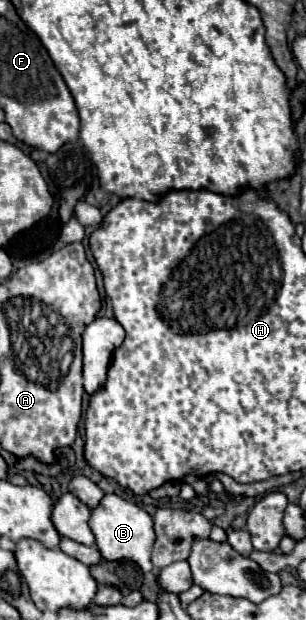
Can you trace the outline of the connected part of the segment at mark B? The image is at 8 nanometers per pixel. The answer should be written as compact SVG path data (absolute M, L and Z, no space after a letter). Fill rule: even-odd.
M105 494L101 502L91 510L89 528L99 540L97 548L103 558L109 558L109 560L125 558L125 560L137 562L143 572L153 570L153 564L149 562L149 546L153 544L153 518L137 504L117 494Z

